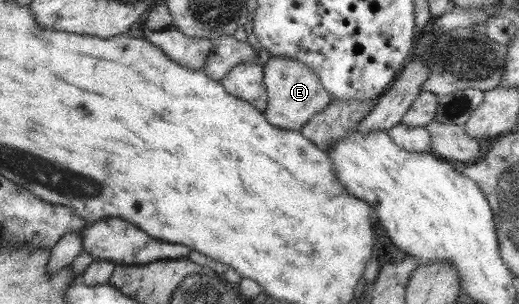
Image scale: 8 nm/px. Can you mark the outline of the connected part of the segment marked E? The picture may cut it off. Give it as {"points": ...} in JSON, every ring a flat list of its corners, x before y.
{"points":[[271,55,262,66,262,80,266,90,265,118,272,126,285,130,298,130,302,125,321,112,332,98,323,89,318,74,311,66,303,62,286,57,275,57]]}

